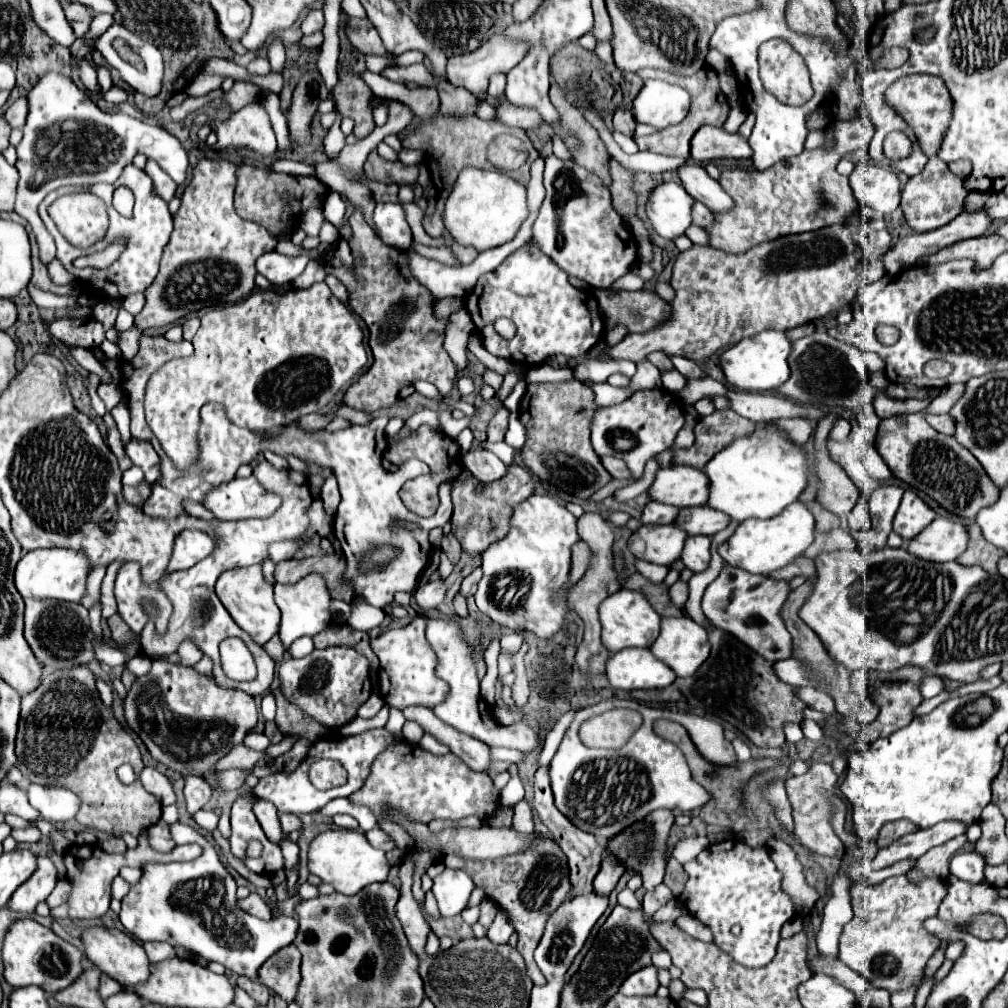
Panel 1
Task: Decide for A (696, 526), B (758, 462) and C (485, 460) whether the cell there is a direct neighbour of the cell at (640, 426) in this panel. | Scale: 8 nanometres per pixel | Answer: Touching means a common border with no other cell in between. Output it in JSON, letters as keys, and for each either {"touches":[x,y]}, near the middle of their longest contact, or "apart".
{"A":"apart","B":"apart","C":"apart"}

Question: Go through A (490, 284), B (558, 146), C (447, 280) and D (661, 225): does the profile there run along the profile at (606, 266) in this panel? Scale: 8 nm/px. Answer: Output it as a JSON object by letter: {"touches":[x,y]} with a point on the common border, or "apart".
{"A":{"touches":[550,258]},"B":{"touches":[560,158]},"C":{"touches":[532,232]},"D":"apart"}

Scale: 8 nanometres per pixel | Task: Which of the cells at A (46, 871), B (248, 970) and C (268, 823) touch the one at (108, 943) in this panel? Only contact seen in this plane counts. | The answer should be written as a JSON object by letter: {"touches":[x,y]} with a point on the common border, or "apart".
{"A":"apart","B":{"touches":[133,938]},"C":"apart"}

